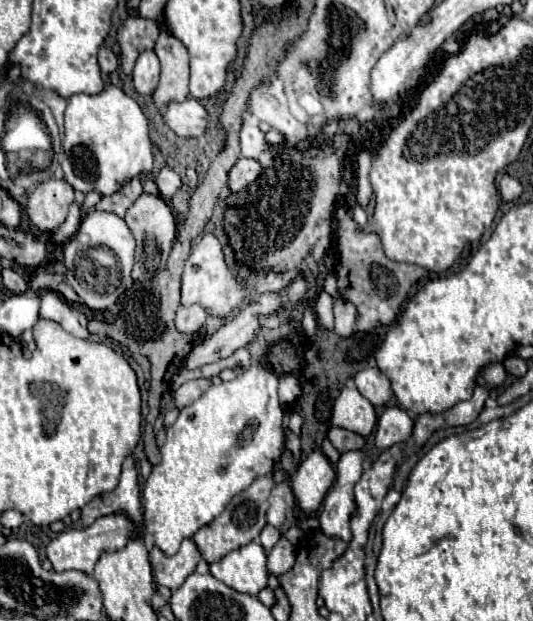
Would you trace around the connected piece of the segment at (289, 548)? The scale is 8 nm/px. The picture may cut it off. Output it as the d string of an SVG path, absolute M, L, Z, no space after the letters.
M281 538L267 556L267 570L269 574L281 576L289 572L293 564L295 564L295 546L287 538Z

